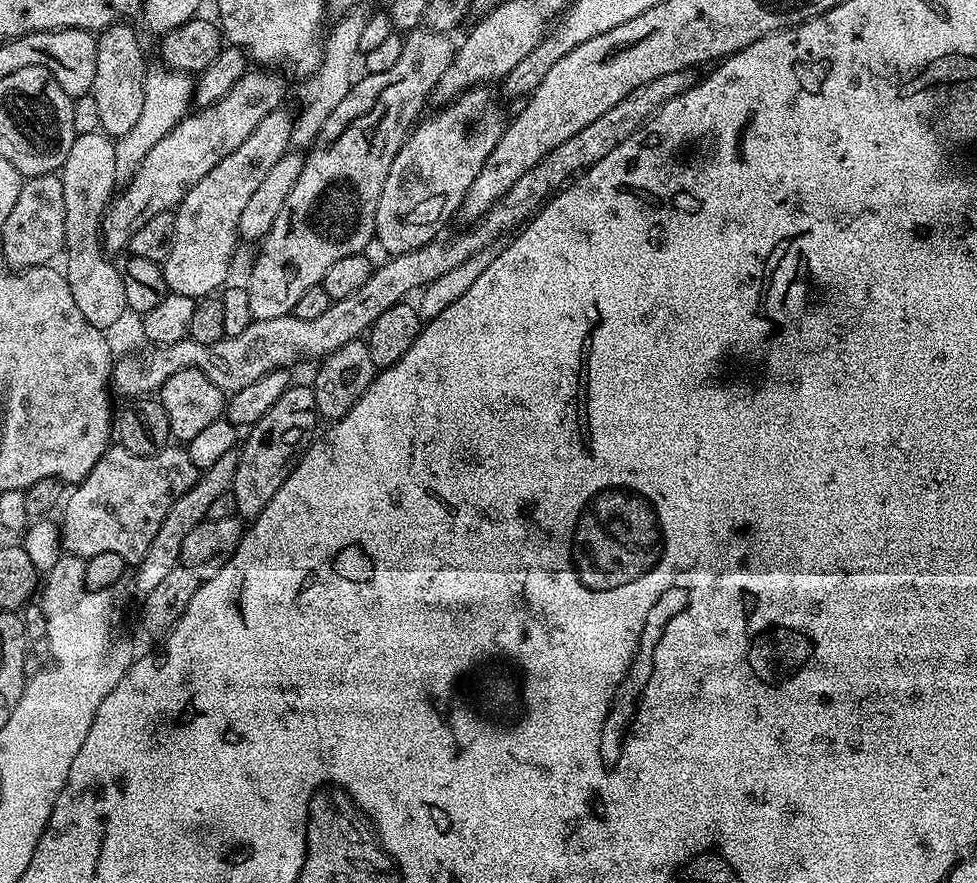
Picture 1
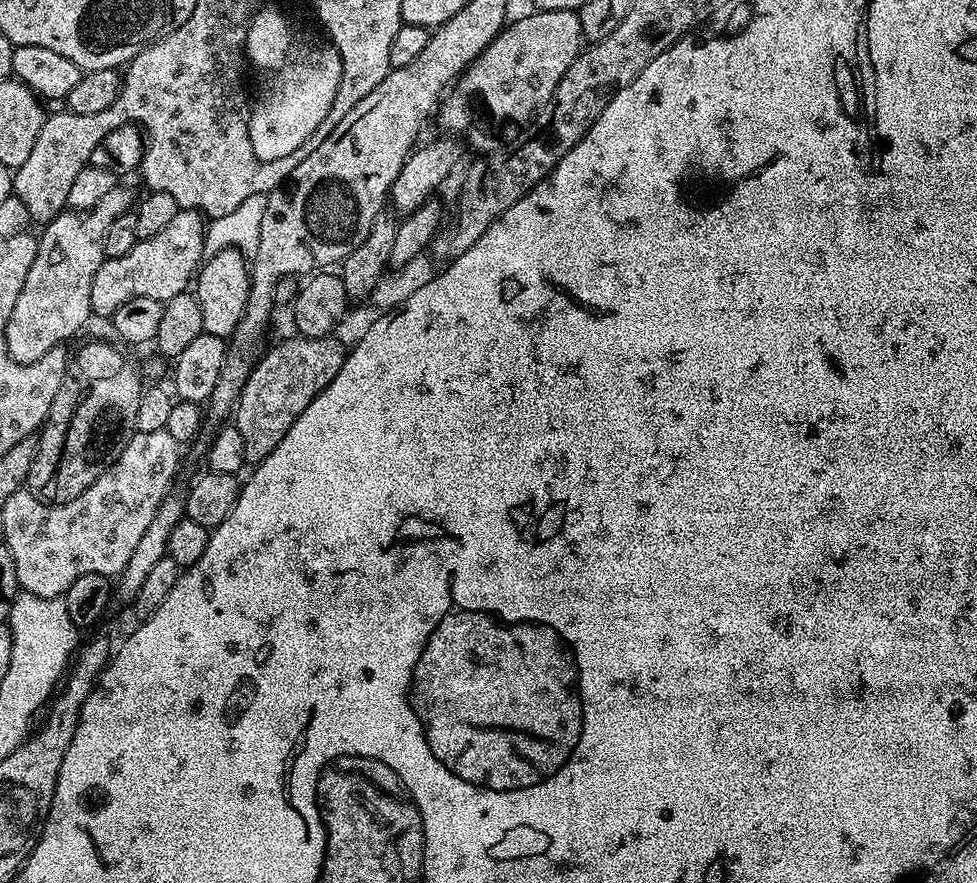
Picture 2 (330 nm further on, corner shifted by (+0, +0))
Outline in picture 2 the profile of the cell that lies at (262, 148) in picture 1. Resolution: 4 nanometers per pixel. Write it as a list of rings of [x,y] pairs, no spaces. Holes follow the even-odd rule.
[[[182,208],[159,234],[137,240],[130,254],[122,254],[122,258],[106,258],[102,266],[98,266],[98,274],[94,274],[94,286],[90,286],[92,315],[111,317],[114,310],[118,310],[122,302],[130,302],[130,298],[166,301],[185,291],[193,283],[206,256],[205,227],[206,220],[201,213]]]

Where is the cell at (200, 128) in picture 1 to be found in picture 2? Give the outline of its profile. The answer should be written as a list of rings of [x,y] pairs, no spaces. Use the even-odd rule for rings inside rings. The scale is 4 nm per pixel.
[[[117,186],[88,212],[65,210],[43,225],[41,232],[44,233],[39,233],[36,242],[36,257],[26,274],[22,294],[18,294],[18,302],[14,302],[14,314],[10,314],[2,334],[14,362],[38,362],[38,358],[67,345],[67,340],[85,327],[92,315],[90,286],[94,286],[94,274],[98,274],[98,266],[106,259],[106,230],[110,230],[114,218],[129,211],[131,200],[124,186]]]

